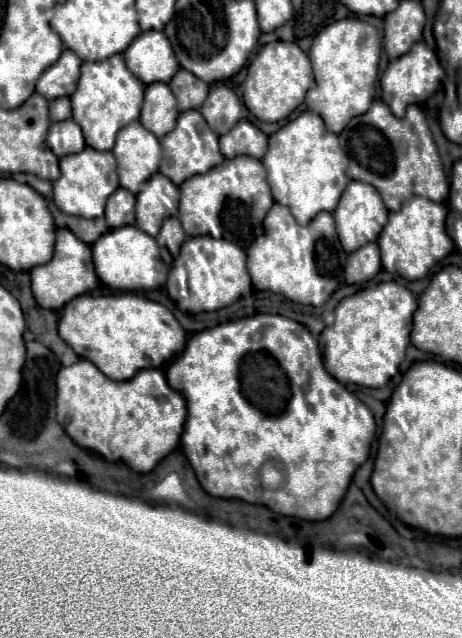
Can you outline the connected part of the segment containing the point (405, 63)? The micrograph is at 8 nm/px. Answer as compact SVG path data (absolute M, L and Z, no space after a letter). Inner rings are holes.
M417 42L405 56L399 56L397 60L389 62L385 74L381 76L381 98L391 108L391 112L397 118L401 118L405 116L405 108L409 104L421 104L429 100L439 88L439 82L443 76L445 72L437 60L437 54L425 42Z

